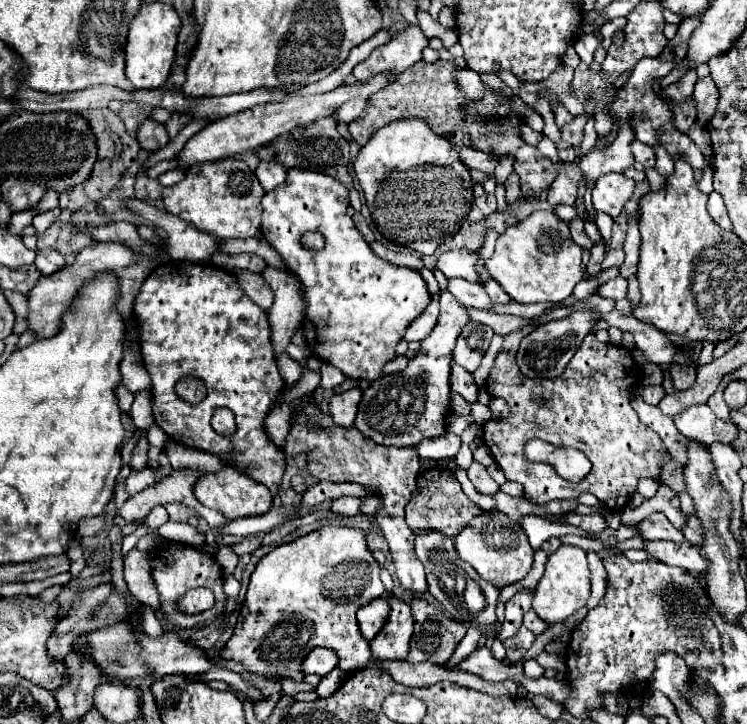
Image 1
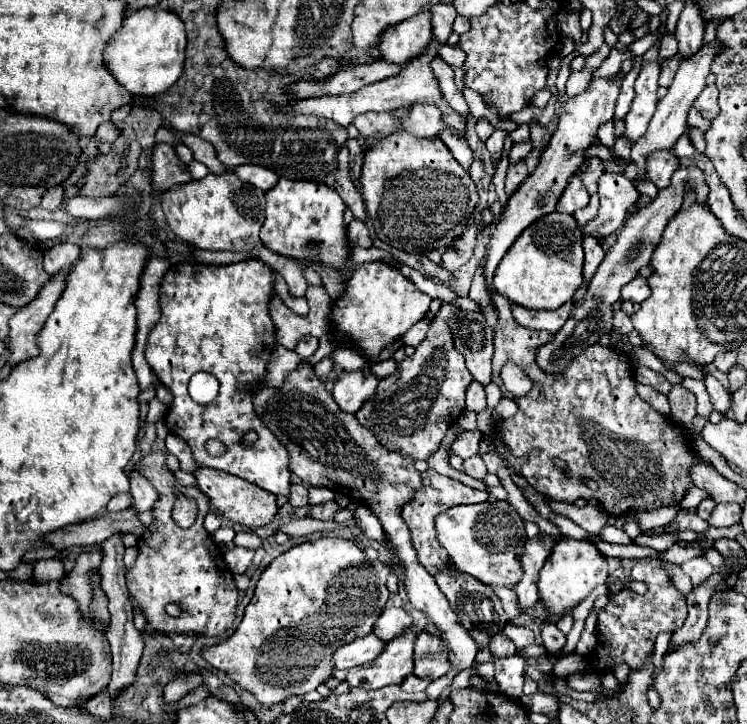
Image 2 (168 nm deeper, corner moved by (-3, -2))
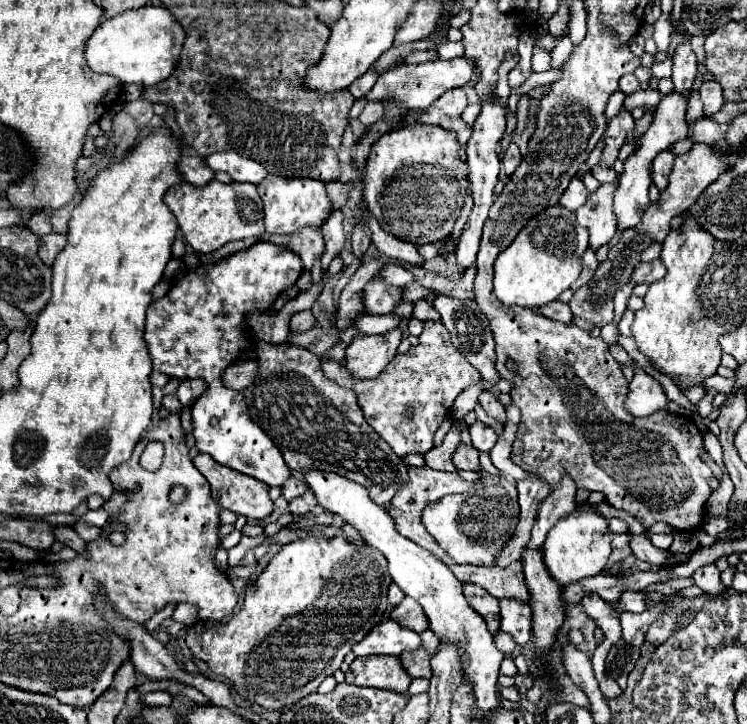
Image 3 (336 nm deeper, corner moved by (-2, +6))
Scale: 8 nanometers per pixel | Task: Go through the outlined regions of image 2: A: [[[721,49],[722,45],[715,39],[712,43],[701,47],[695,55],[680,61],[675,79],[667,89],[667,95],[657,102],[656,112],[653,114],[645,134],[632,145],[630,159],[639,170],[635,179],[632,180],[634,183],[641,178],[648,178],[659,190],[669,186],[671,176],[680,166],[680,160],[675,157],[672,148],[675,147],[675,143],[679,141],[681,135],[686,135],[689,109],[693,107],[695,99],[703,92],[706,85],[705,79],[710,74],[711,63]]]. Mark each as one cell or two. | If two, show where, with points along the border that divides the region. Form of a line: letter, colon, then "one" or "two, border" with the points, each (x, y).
A: two, border (671, 150), (657, 149), (646, 159), (645, 175), (647, 177)

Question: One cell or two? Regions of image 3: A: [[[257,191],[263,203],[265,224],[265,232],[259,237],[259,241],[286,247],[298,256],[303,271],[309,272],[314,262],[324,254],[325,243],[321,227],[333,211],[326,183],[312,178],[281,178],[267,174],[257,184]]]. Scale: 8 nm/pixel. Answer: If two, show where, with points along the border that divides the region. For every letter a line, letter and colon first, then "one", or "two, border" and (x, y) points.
A: two, border (320, 229), (303, 228), (287, 234), (265, 231)

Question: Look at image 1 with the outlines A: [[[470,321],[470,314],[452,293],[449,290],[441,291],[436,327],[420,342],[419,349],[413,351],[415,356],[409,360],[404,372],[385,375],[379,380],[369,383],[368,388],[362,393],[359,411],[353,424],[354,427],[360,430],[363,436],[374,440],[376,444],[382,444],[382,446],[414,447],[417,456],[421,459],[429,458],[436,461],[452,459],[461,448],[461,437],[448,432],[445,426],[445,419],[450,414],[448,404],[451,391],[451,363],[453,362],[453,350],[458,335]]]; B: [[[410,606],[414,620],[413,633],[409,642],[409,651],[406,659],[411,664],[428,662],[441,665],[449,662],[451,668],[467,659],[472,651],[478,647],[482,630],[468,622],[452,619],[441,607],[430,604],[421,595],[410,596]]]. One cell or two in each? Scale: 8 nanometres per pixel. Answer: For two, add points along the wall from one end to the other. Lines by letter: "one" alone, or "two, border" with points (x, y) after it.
A: two, border (446, 430), (442, 435), (422, 438), (412, 446)
B: two, border (469, 626), (457, 644), (448, 661)

